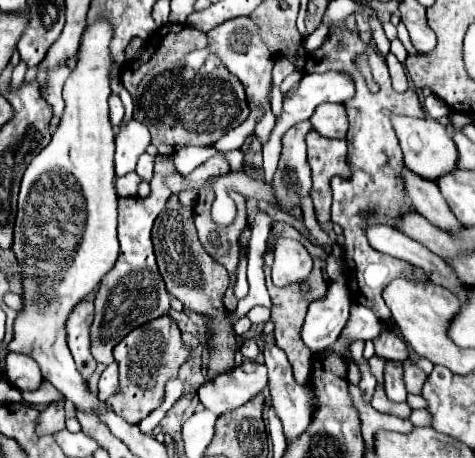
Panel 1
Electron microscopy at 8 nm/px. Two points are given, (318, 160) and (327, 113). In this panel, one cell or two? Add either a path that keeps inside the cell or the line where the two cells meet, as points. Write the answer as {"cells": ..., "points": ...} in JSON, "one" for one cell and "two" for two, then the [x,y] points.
{"cells":"two","points":[[312,128],[315,129],[317,133],[320,133],[323,137],[328,137],[329,139],[346,138]]}

